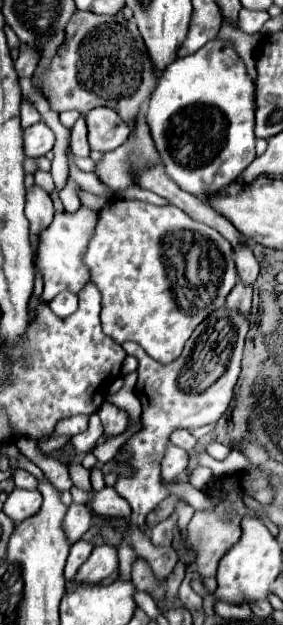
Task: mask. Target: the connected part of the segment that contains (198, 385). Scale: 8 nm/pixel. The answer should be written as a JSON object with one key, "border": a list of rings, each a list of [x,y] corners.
{"border":[[[222,306],[220,310],[214,310],[200,322],[200,326],[194,330],[190,340],[186,342],[186,348],[178,360],[172,364],[160,364],[152,360],[138,344],[124,342],[122,348],[138,358],[138,382],[136,382],[136,394],[142,402],[142,418],[140,418],[140,432],[130,436],[122,450],[128,454],[128,464],[134,474],[132,476],[118,476],[114,490],[128,500],[132,506],[130,516],[130,530],[140,528],[146,532],[146,514],[154,510],[168,494],[178,494],[184,498],[194,510],[212,510],[216,506],[216,500],[208,498],[200,490],[196,490],[192,484],[164,484],[160,476],[160,462],[166,452],[168,438],[174,430],[180,428],[198,428],[206,424],[214,424],[224,410],[228,408],[234,386],[240,374],[240,360],[244,350],[244,338],[248,332],[248,316]]]}

